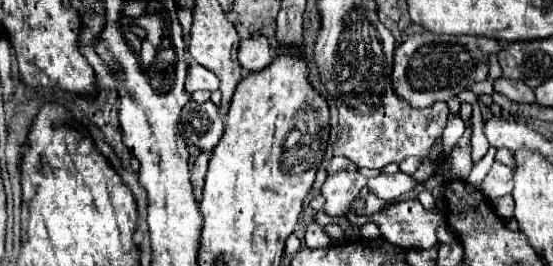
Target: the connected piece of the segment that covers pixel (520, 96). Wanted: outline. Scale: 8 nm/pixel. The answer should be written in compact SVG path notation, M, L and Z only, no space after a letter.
M499 78L493 82L495 92L507 96L511 102L533 102L533 90L527 88L527 84L523 84L521 80L507 80L507 78Z

